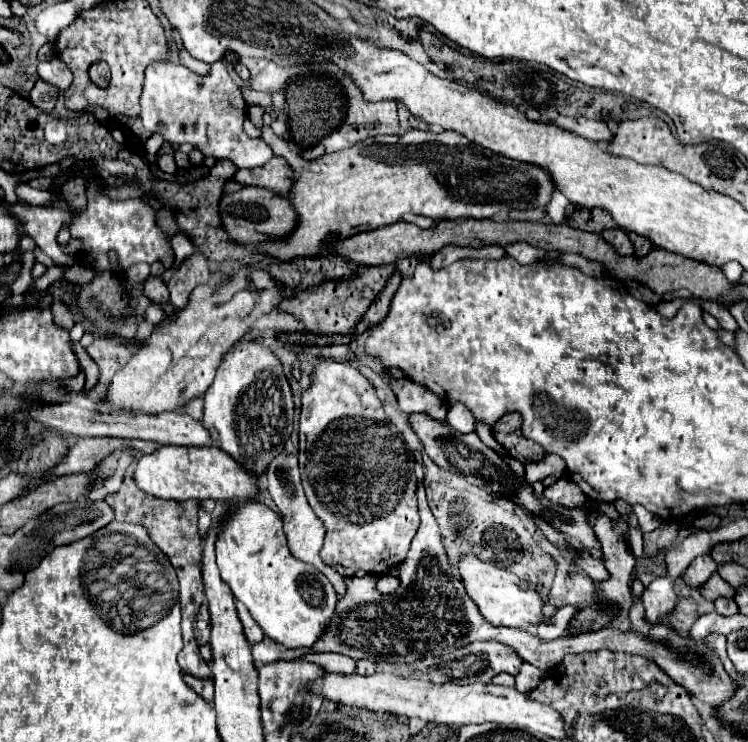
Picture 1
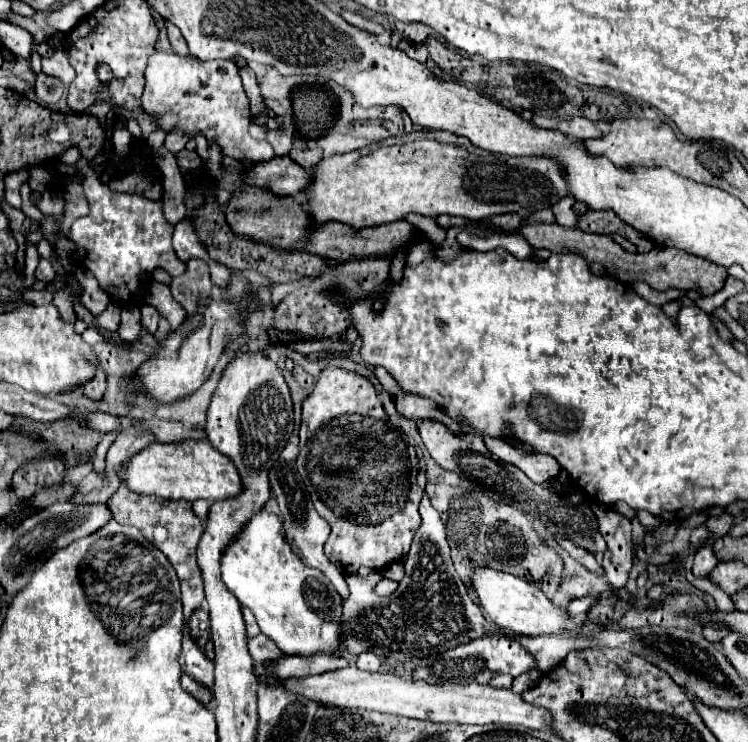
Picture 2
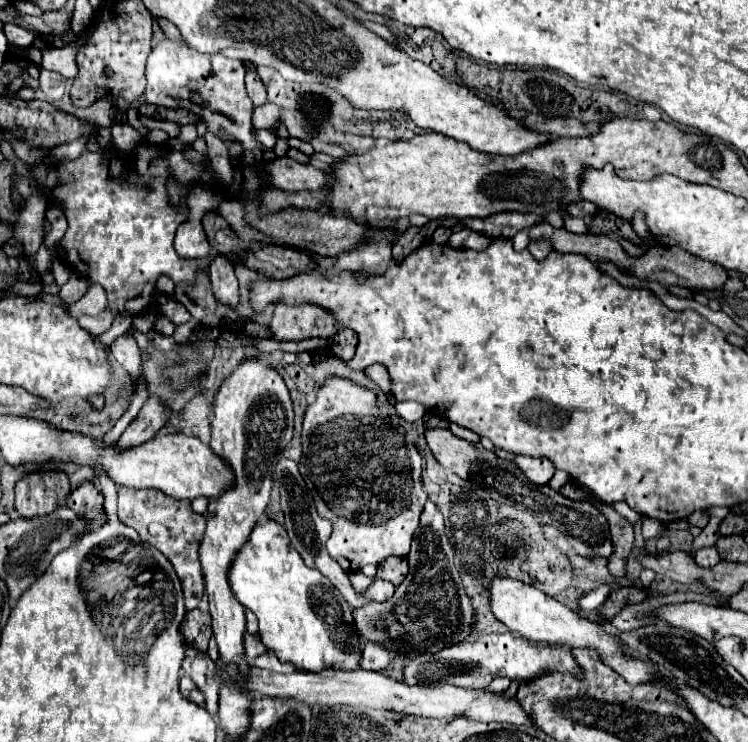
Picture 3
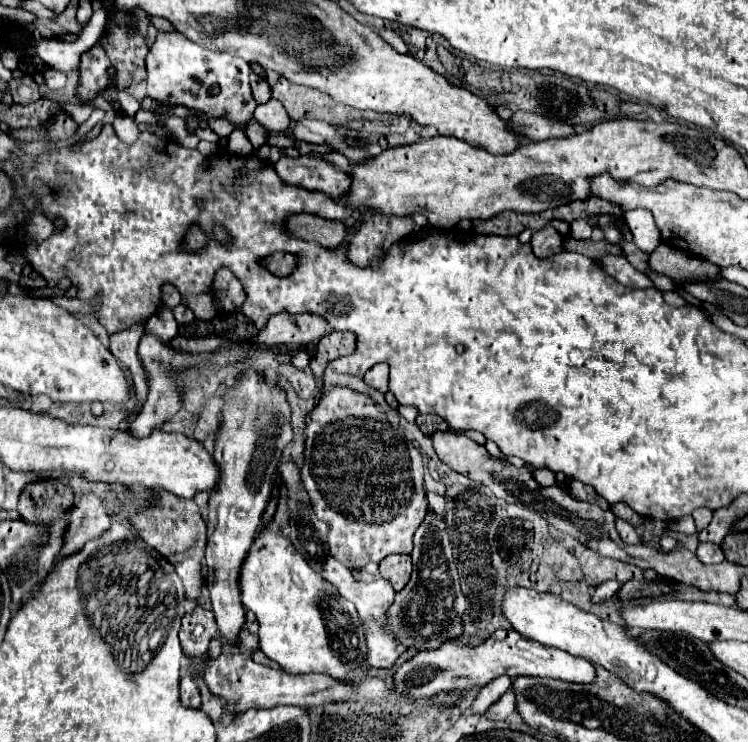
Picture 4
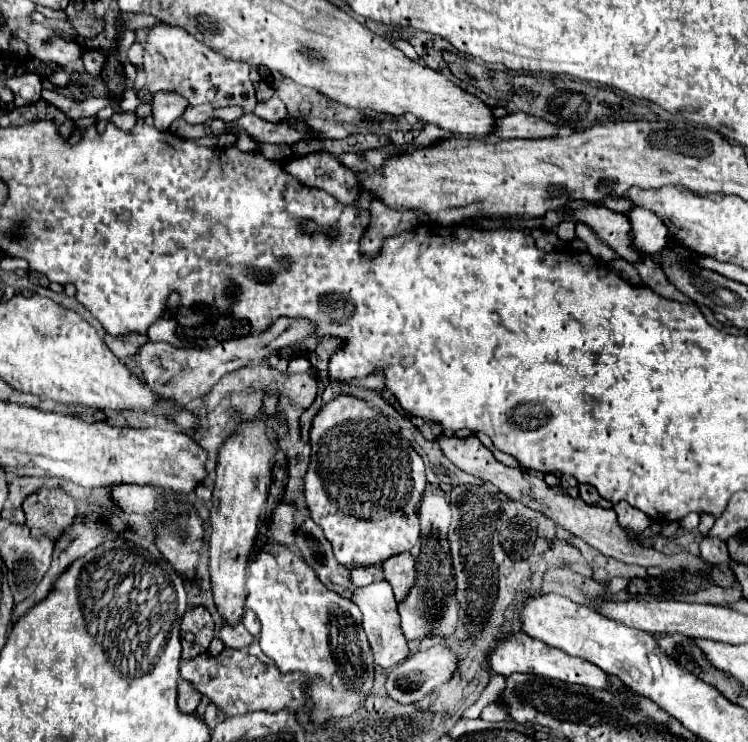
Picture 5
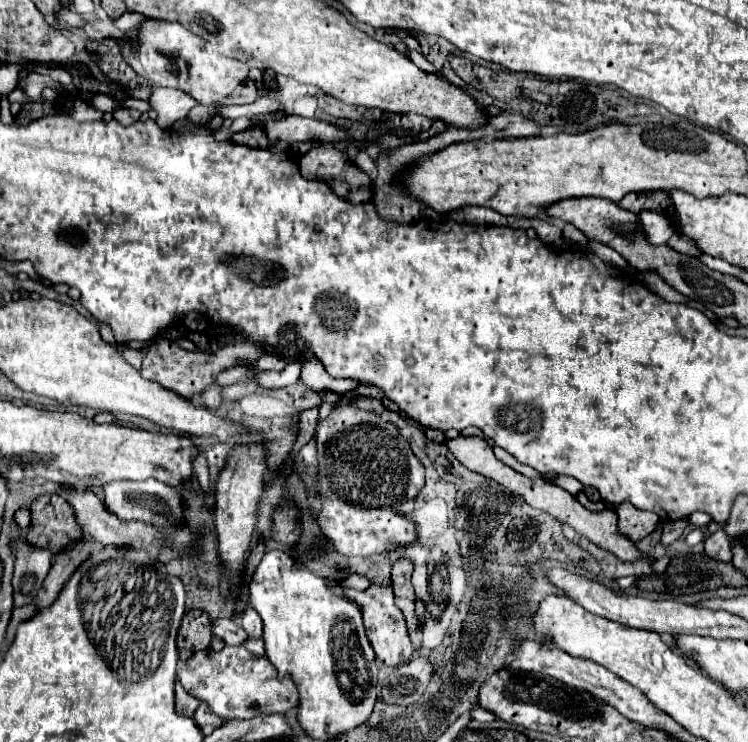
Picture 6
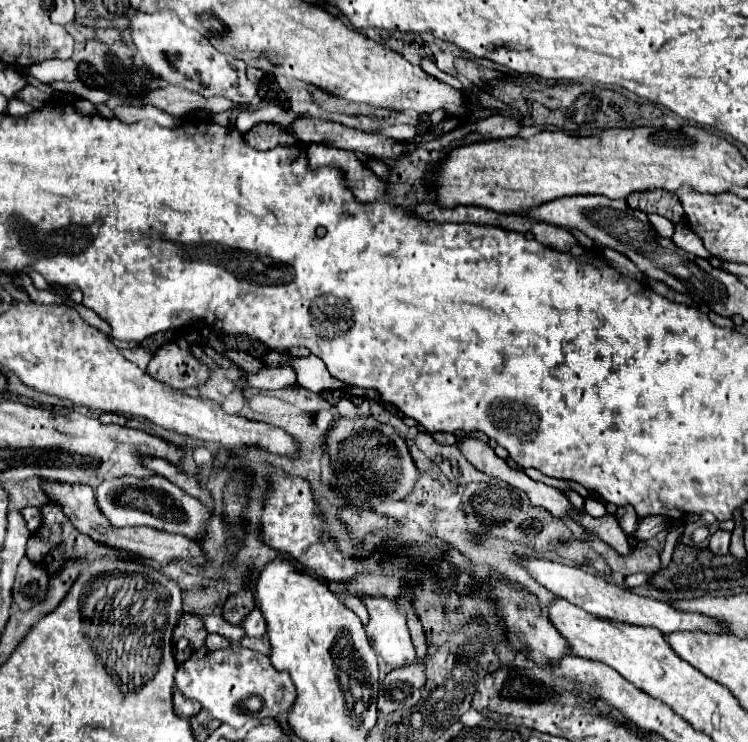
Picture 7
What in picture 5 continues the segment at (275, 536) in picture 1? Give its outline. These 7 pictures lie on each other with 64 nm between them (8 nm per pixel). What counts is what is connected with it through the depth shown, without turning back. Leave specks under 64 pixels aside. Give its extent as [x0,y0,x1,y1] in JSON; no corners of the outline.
[246,538,374,724]

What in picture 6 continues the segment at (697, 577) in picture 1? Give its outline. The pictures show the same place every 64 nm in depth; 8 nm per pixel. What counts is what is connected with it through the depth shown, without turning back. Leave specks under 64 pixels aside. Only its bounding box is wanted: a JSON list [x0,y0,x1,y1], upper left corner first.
[704,530,732,562]

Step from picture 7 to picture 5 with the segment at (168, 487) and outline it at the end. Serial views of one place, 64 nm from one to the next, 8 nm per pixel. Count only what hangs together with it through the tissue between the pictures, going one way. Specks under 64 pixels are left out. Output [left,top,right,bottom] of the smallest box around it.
[112,484,160,516]

